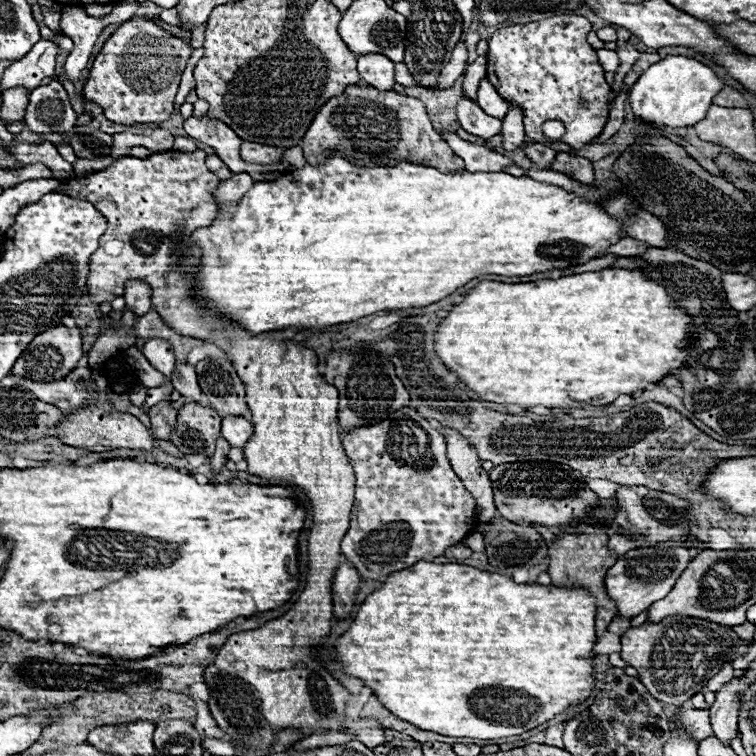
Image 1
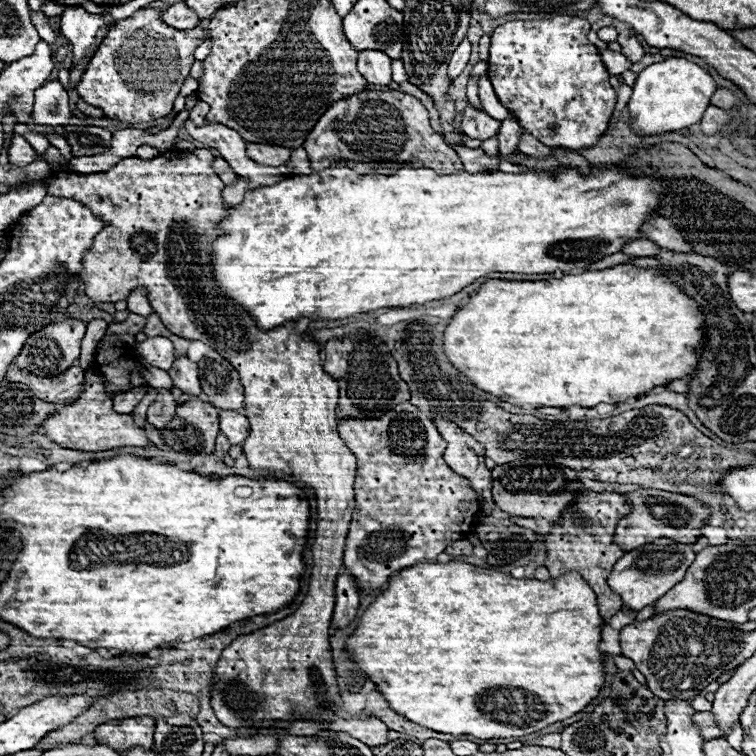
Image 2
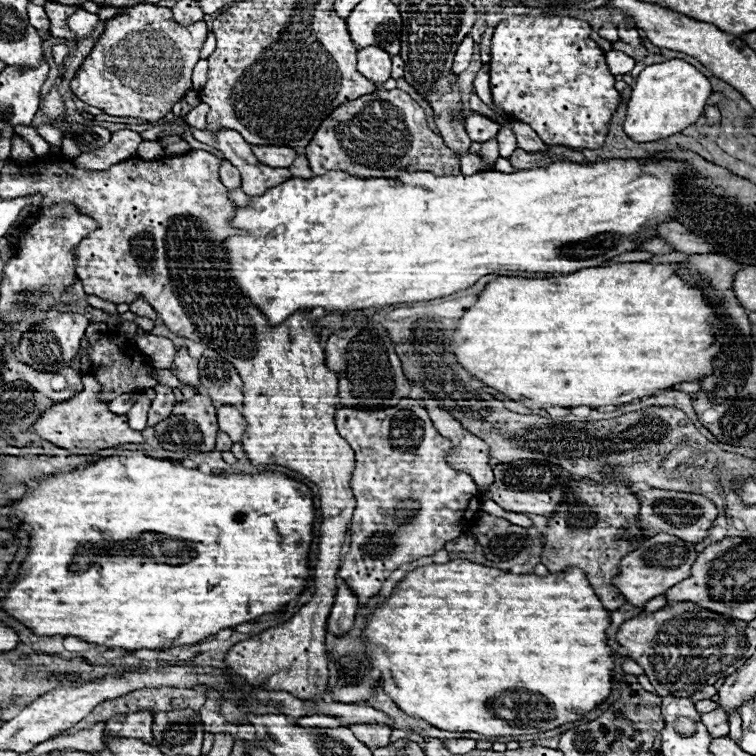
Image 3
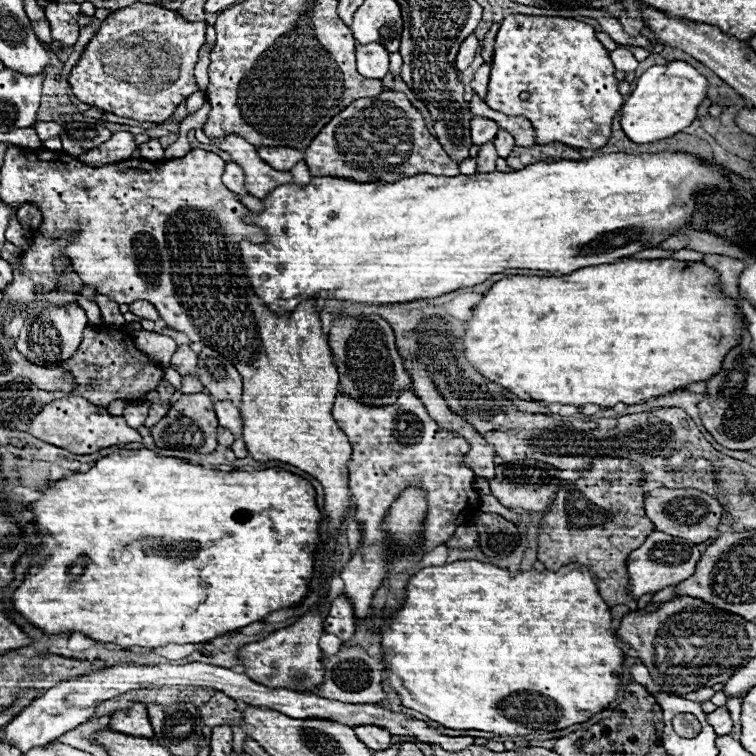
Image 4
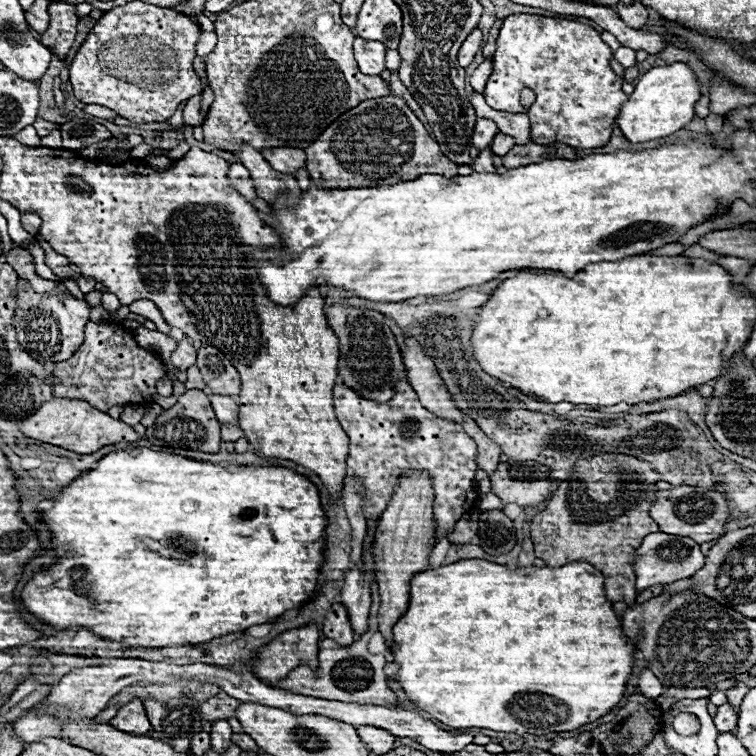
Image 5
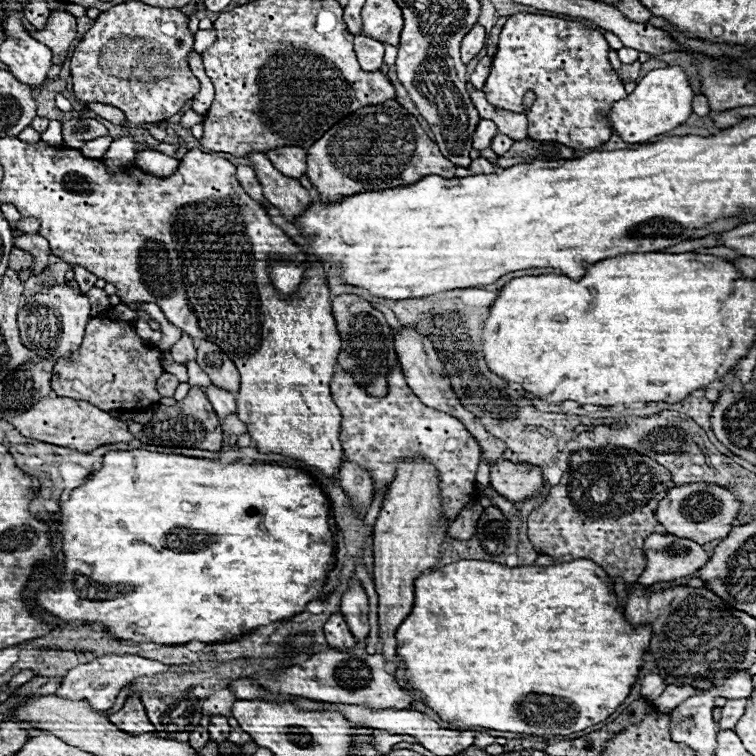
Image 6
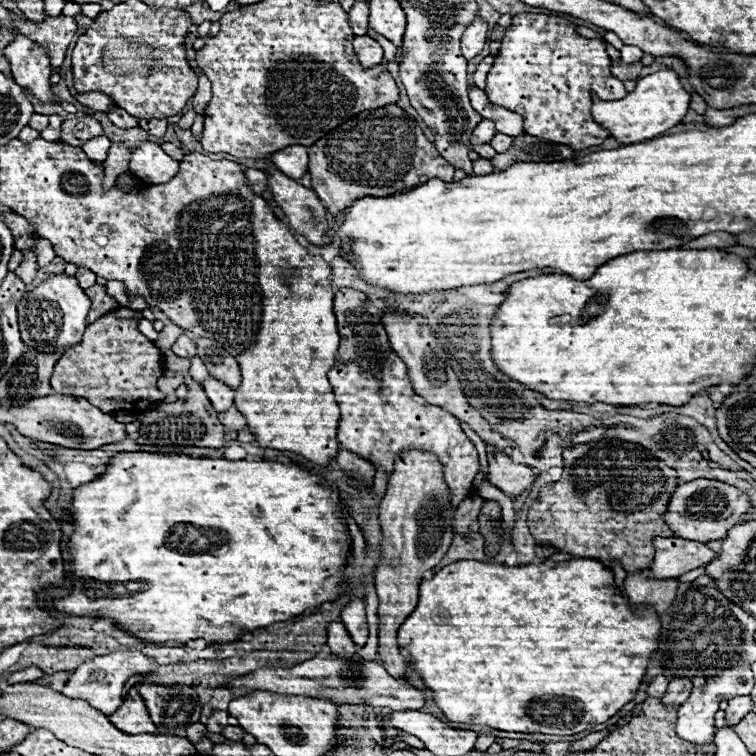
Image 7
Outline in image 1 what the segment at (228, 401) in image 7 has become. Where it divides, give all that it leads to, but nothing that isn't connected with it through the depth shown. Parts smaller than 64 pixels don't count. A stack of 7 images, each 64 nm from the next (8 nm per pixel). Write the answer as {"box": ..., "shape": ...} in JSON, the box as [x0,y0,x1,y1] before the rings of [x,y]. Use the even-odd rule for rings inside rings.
{"box":[222,416,254,448],"shape":[[[224,416],[222,418],[222,436],[230,442],[230,446],[244,448],[244,444],[250,440],[254,428],[252,424],[242,416]]]}

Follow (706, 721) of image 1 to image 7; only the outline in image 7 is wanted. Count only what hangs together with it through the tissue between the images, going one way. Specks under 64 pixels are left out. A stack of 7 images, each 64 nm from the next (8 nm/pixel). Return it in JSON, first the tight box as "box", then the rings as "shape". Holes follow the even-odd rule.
{"box":[726,696,752,726],"shape":[[[750,696],[732,698],[732,700],[728,702],[728,708],[726,708],[728,726],[736,726],[750,710],[752,710],[752,698],[750,698]]]}

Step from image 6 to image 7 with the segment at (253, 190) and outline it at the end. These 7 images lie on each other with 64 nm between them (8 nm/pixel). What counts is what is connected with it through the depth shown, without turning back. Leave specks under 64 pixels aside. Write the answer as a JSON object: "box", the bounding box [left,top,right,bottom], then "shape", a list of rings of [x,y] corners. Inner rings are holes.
{"box":[244,168,268,194],"shape":[[[246,168],[244,170],[246,178],[248,178],[248,184],[250,188],[256,192],[256,194],[262,194],[266,188],[268,188],[268,178],[262,170],[254,170],[254,168]]]}

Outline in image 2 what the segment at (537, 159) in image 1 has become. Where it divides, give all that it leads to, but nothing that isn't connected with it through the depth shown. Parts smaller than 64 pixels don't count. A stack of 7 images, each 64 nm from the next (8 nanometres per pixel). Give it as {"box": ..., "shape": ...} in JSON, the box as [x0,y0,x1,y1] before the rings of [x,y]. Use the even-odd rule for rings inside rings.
{"box":[518,128,550,156],"shape":[[[522,128],[520,134],[520,144],[518,144],[520,152],[526,152],[528,156],[550,156],[550,148],[544,146],[538,138],[534,138],[528,130]]]}

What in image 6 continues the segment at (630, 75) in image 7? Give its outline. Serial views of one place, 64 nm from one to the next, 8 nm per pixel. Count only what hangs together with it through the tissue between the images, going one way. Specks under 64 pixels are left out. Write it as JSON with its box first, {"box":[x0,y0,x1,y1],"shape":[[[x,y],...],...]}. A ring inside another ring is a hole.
{"box":[616,62,640,80],"shape":[[[634,62],[630,66],[622,66],[616,70],[616,74],[622,78],[622,80],[636,80],[638,74],[640,74],[640,62]]]}

